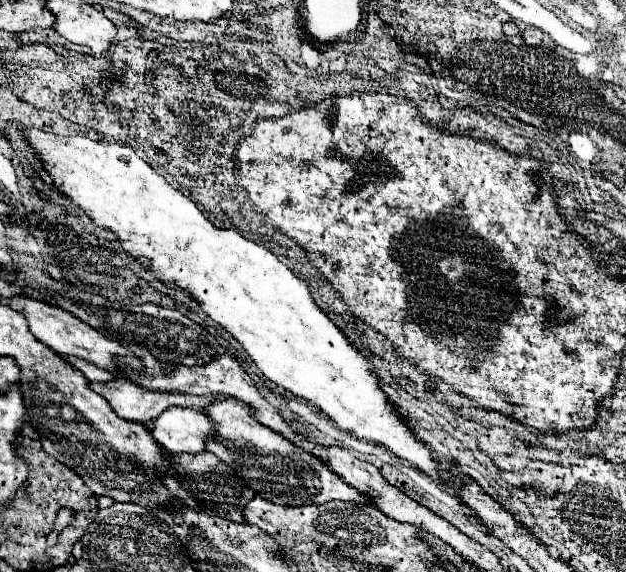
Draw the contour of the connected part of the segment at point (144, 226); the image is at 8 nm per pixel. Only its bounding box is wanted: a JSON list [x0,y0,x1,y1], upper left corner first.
[23,128,443,484]

